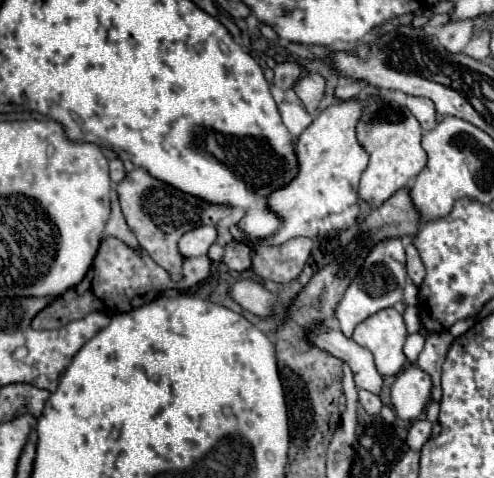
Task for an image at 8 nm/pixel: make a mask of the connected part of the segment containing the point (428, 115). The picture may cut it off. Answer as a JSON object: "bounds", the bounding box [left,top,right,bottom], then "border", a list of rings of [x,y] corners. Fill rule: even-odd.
{"bounds":[406,97,436,129],"border":[[[406,97],[406,107],[410,109],[410,113],[418,119],[418,123],[424,129],[434,129],[436,125],[436,109],[434,103],[430,103],[430,99],[426,97]]]}

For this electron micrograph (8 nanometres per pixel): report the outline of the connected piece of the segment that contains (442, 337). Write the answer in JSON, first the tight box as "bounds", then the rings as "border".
{"bounds":[416,333,454,401],"border":[[[432,333],[426,337],[426,345],[416,361],[418,367],[422,367],[432,377],[432,399],[440,401],[442,389],[440,389],[440,375],[442,375],[442,363],[448,355],[448,349],[452,345],[454,337],[450,333]]]}

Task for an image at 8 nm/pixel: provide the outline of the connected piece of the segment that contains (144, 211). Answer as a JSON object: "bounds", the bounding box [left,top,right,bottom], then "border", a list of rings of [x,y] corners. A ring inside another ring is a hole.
{"bounds":[118,167,234,281],"border":[[[142,167],[130,171],[120,181],[118,195],[120,195],[120,205],[124,211],[124,217],[130,225],[130,229],[134,231],[138,243],[144,245],[144,249],[150,253],[150,257],[170,273],[172,281],[182,279],[184,257],[178,251],[178,239],[186,231],[192,231],[200,225],[216,225],[220,219],[228,217],[234,211],[230,205],[208,203],[208,201],[188,195],[164,181],[158,181]]]}

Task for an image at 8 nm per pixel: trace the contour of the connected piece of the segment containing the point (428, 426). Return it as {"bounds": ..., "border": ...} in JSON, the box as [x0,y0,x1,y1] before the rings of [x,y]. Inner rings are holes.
{"bounds":[406,419,432,451],"border":[[[426,419],[424,421],[416,421],[408,431],[408,439],[406,439],[408,447],[412,451],[420,451],[422,443],[430,437],[430,431],[432,431],[432,423],[430,421],[426,421]]]}

